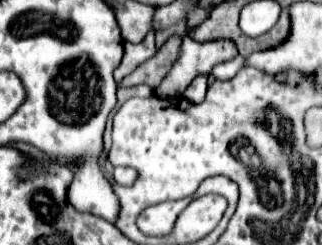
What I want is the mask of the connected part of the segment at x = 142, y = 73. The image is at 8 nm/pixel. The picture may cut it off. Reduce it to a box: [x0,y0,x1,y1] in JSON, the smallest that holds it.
[119,37,181,89]

